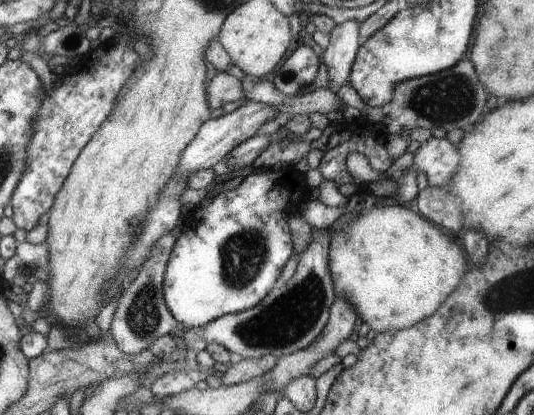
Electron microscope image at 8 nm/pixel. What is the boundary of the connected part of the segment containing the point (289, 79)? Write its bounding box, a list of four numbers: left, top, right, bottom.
[270,46,321,95]

